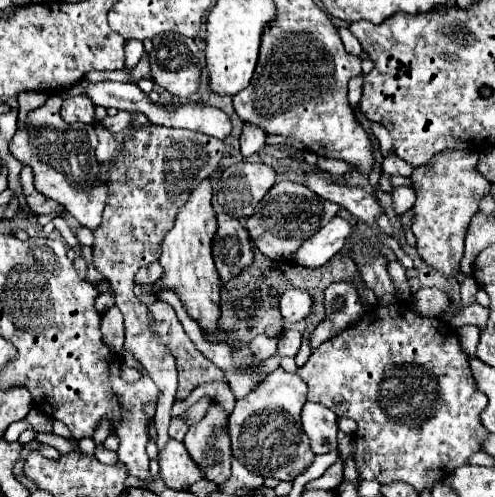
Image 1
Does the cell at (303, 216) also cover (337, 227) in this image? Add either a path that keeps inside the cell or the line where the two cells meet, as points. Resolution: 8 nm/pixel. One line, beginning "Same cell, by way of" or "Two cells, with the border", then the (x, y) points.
Two cells, with the border (293, 255), (298, 252), (299, 247), (302, 247), (306, 240), (311, 239), (321, 227), (324, 227), (324, 224), (327, 224), (333, 217), (337, 216)

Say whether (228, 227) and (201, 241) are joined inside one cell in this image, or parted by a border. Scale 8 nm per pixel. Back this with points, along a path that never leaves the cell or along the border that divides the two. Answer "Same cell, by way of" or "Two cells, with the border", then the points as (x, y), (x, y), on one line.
Two cells, with the border (216, 215), (218, 227), (217, 232), (215, 233), (215, 236), (212, 240), (212, 256), (214, 259), (214, 264), (217, 273), (221, 278), (222, 284)

